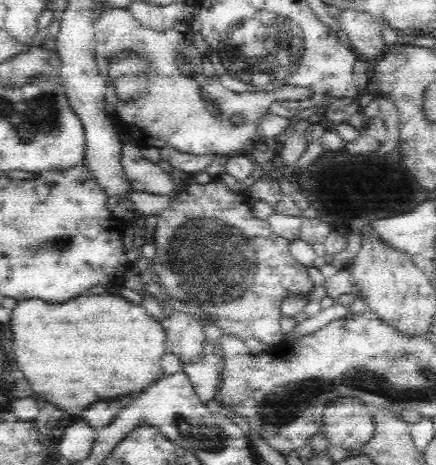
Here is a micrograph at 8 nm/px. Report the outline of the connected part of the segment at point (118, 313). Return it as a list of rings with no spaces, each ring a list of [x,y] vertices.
[[[110,294],[78,296],[62,304],[46,304],[39,298],[27,298],[17,301],[10,316],[12,348],[18,370],[40,398],[64,414],[82,414],[82,410],[88,410],[102,398],[144,390],[160,376],[160,359],[167,351],[165,330],[160,322],[146,314],[142,304],[135,305],[122,296],[116,298]]]

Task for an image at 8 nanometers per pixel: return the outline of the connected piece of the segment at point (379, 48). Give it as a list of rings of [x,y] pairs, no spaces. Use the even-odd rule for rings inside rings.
[[[346,7],[339,9],[336,20],[352,42],[356,56],[375,61],[385,54],[386,44],[381,39],[383,22],[374,15]]]

